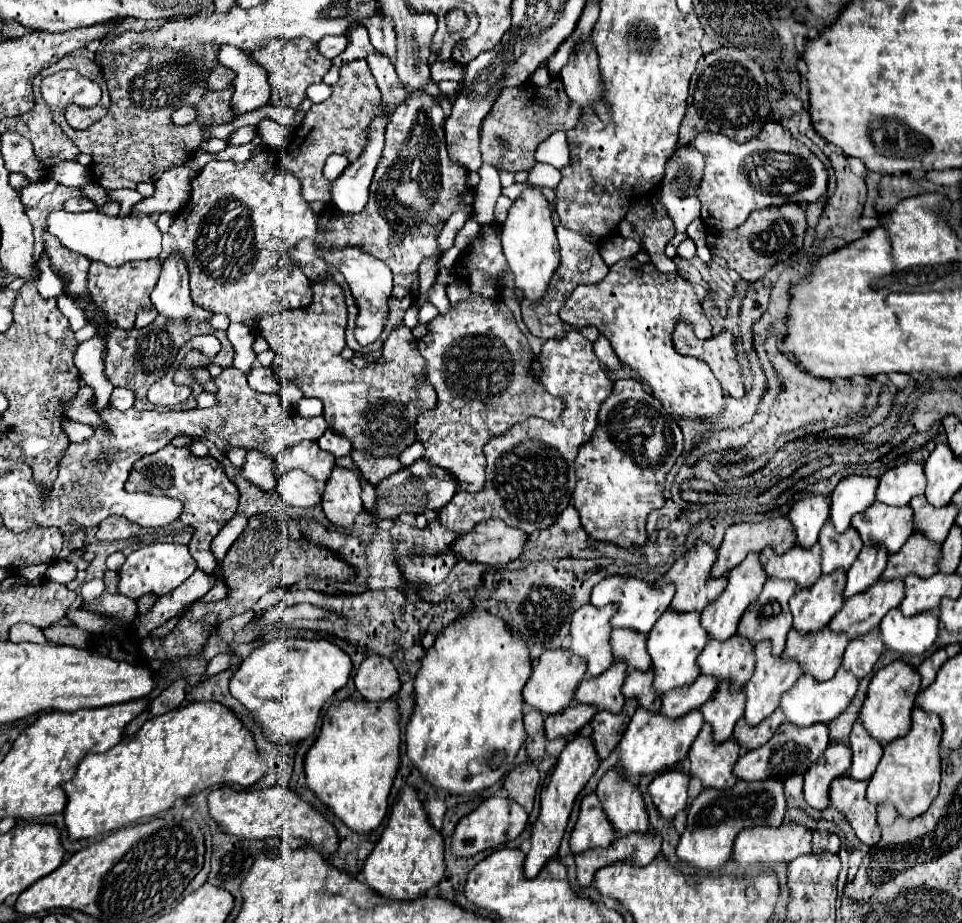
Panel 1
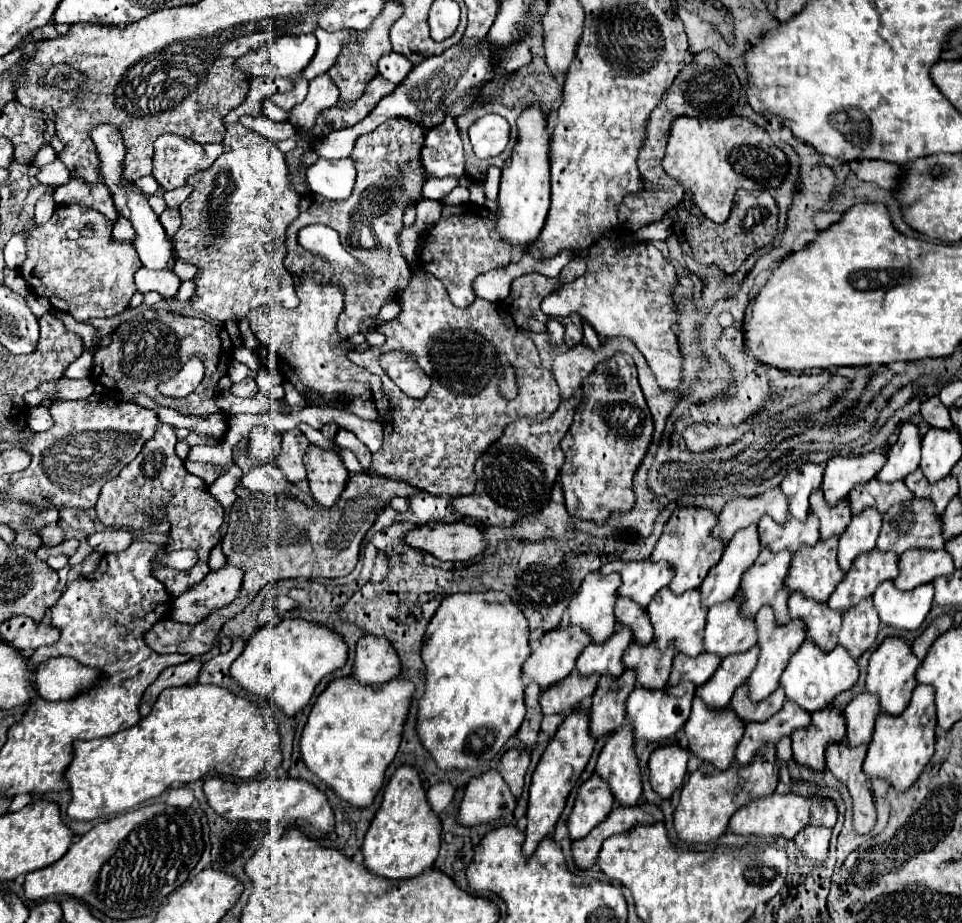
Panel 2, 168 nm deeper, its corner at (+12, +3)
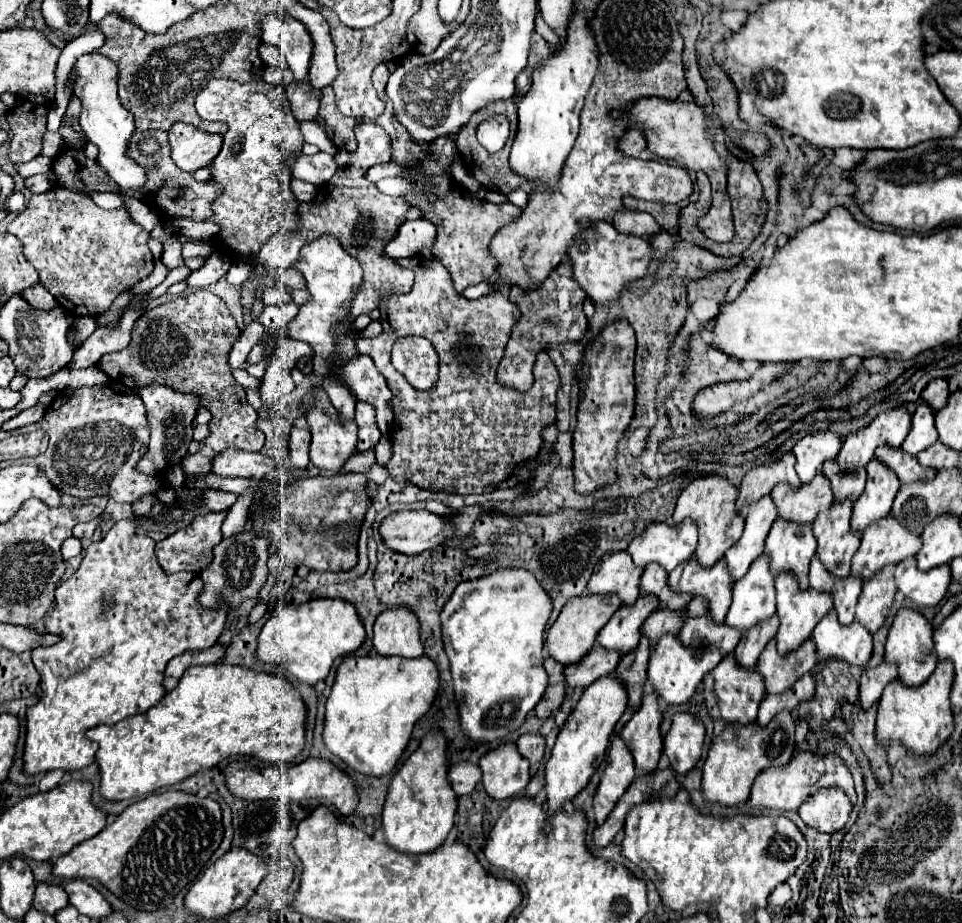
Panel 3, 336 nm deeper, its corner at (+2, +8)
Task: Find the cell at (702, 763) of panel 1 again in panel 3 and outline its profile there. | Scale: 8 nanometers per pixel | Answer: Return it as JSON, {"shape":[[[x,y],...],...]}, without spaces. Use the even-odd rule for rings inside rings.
{"shape":[[[727,656],[727,660],[721,660],[705,678],[703,678],[703,698],[709,712],[709,718],[713,722],[723,724],[753,724],[757,720],[757,708],[759,702],[765,698],[765,686],[761,676],[755,672],[739,672],[735,668],[735,660]]]}

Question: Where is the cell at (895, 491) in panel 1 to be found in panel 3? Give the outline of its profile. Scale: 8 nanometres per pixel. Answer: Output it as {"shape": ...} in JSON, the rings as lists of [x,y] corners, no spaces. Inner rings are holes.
{"shape":[[[921,404],[915,414],[913,414],[913,422],[911,422],[911,432],[905,438],[905,442],[901,444],[901,450],[917,456],[919,452],[927,450],[929,446],[933,446],[937,442],[937,430],[935,430],[935,422],[933,422],[933,410],[927,404]]]}

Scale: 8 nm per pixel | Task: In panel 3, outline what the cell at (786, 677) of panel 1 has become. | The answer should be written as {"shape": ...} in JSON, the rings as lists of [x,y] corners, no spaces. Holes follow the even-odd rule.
{"shape":[[[777,576],[775,578],[775,590],[777,590],[777,616],[779,616],[779,632],[775,636],[777,640],[777,652],[781,656],[789,654],[791,650],[797,650],[813,632],[813,628],[819,624],[819,620],[829,614],[831,610],[831,598],[821,592],[799,592],[799,586],[795,584],[793,576]]]}

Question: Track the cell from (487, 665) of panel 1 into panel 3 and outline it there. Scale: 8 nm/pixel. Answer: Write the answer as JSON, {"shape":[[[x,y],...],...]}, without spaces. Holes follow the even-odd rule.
{"shape":[[[499,570],[455,588],[441,612],[441,632],[451,662],[459,724],[467,740],[475,744],[505,740],[541,700],[547,688],[541,652],[549,614],[547,594],[523,570]]]}

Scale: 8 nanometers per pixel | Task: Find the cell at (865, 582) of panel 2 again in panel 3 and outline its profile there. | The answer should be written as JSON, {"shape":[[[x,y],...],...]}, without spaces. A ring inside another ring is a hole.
{"shape":[[[887,516],[883,524],[873,524],[861,538],[861,548],[855,554],[851,576],[867,582],[887,564],[897,564],[907,558],[917,556],[921,548],[921,538],[903,532],[899,524]]]}

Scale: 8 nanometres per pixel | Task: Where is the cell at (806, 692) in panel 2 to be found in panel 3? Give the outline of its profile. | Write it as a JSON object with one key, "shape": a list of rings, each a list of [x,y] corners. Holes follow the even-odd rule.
{"shape":[[[829,612],[813,630],[817,662],[843,660],[853,668],[863,668],[871,658],[871,634],[859,622],[841,626],[835,612]]]}

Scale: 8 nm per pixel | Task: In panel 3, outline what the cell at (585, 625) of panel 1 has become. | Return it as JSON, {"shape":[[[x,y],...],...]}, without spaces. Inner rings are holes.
{"shape":[[[615,552],[603,556],[595,566],[595,572],[587,584],[589,596],[619,596],[621,606],[631,606],[639,598],[639,576],[641,568],[635,568],[627,552]]]}

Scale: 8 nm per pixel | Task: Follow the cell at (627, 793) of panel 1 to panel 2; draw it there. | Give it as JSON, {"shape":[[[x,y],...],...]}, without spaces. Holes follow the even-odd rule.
{"shape":[[[627,723],[609,737],[597,761],[597,773],[611,785],[621,805],[635,805],[641,797],[641,771],[633,745],[633,729]]]}

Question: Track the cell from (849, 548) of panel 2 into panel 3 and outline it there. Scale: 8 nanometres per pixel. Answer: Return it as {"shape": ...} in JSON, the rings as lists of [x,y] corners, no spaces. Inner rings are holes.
{"shape":[[[871,460],[871,464],[867,464],[865,492],[853,504],[851,528],[863,534],[865,528],[887,518],[897,490],[899,490],[899,480],[895,480],[895,476],[891,476],[891,472],[887,472],[879,464],[879,460]]]}

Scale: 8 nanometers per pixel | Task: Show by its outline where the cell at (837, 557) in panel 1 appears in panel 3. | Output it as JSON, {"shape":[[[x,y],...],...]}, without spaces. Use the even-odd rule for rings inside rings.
{"shape":[[[835,460],[823,464],[821,474],[831,482],[833,496],[837,502],[843,502],[843,500],[855,502],[863,494],[863,488],[867,482],[865,472],[851,472],[851,476],[843,476],[843,472],[839,472],[839,468],[835,468]]]}

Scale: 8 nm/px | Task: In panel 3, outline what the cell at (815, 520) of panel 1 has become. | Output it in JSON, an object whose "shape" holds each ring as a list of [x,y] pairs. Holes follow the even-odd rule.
{"shape":[[[813,432],[799,440],[793,448],[797,458],[797,474],[801,484],[809,484],[825,460],[833,460],[841,448],[841,440],[831,432]]]}

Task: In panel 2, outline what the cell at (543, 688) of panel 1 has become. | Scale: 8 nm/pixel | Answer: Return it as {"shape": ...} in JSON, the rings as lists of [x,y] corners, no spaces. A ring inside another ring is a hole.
{"shape":[[[573,625],[557,627],[541,637],[539,647],[527,657],[523,673],[547,689],[565,679],[573,669],[581,651],[589,645],[589,637]]]}

